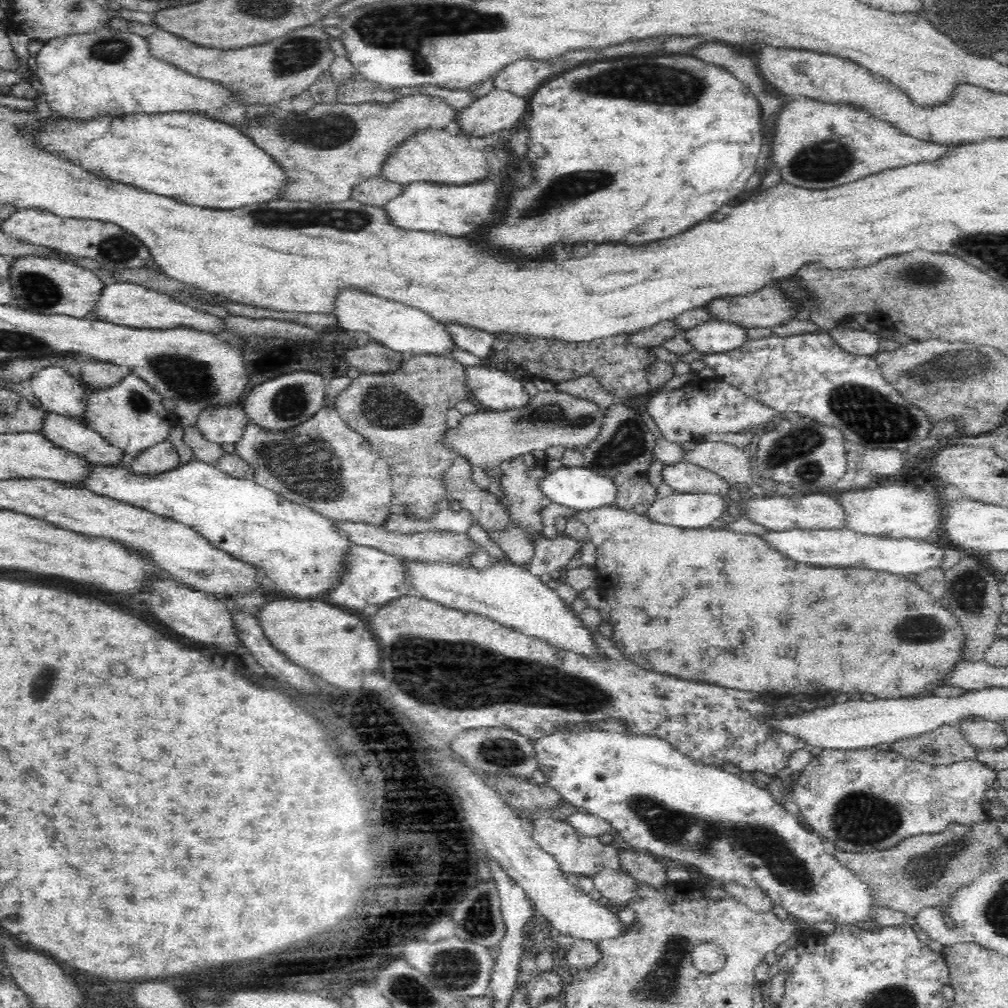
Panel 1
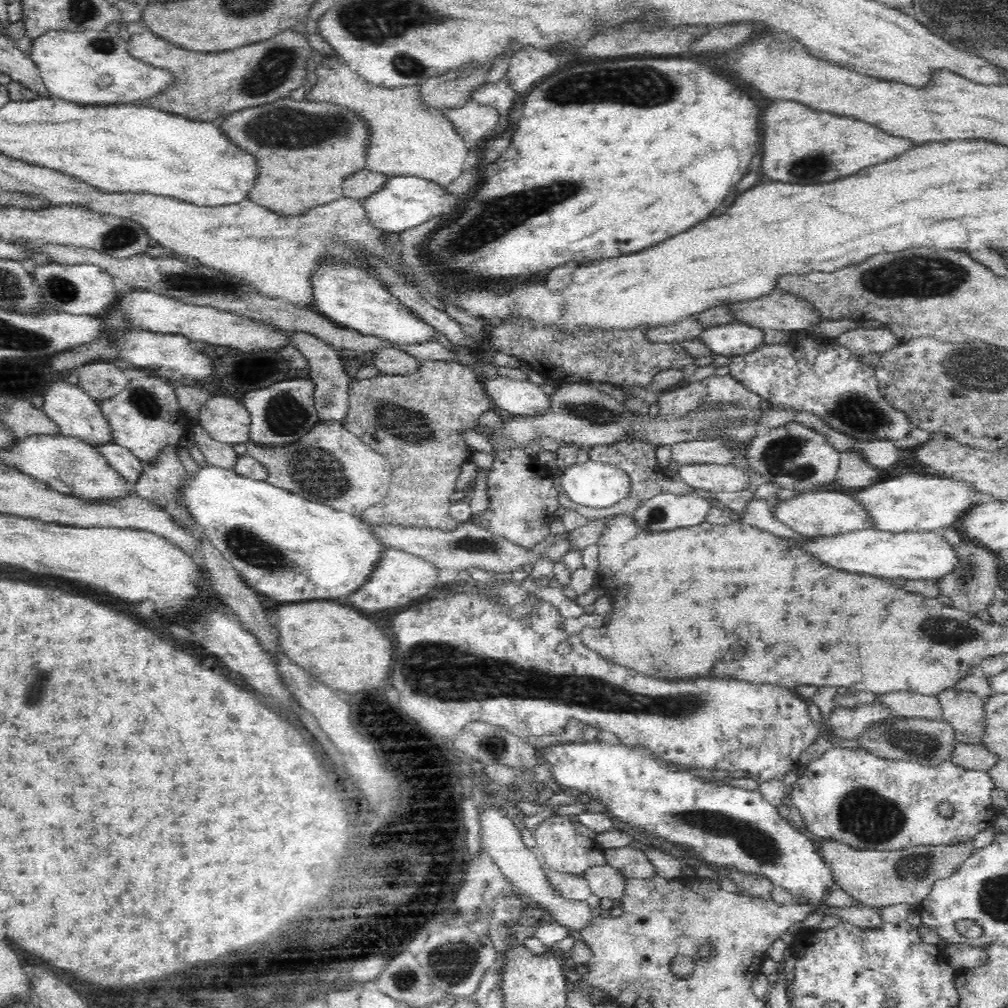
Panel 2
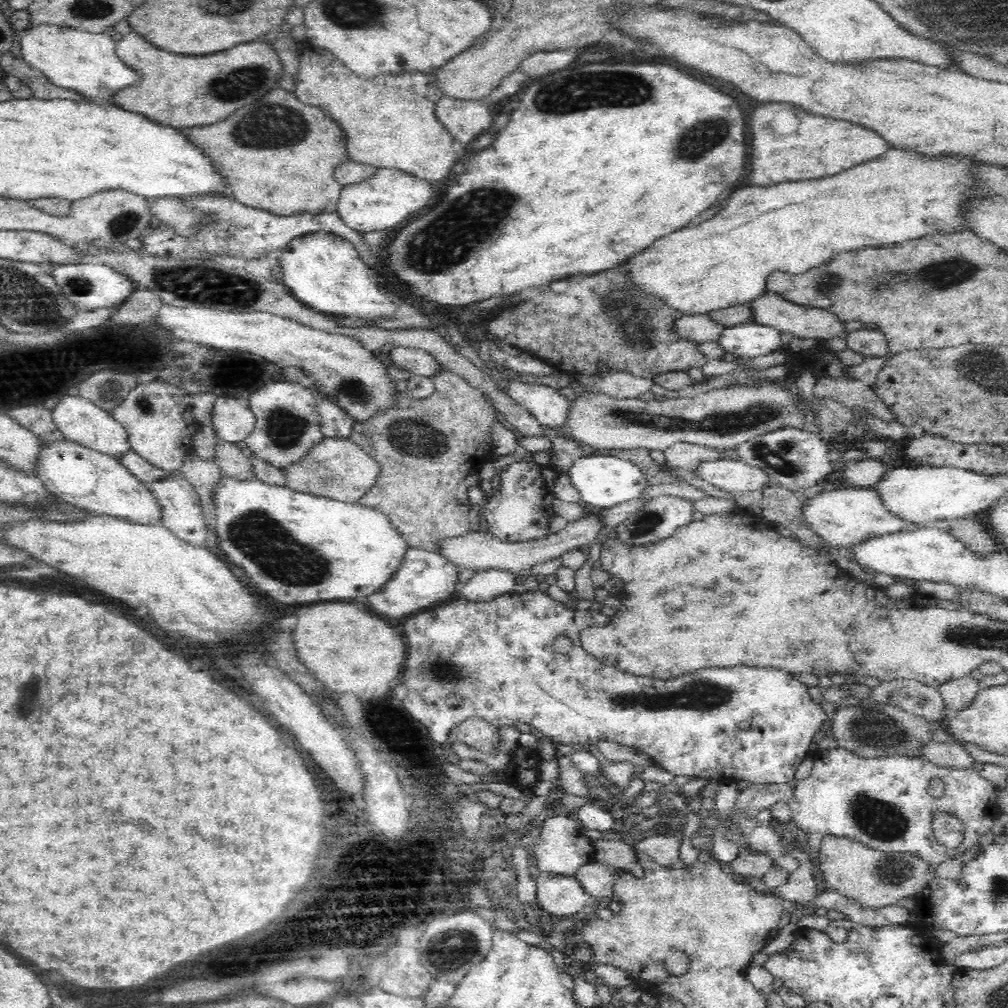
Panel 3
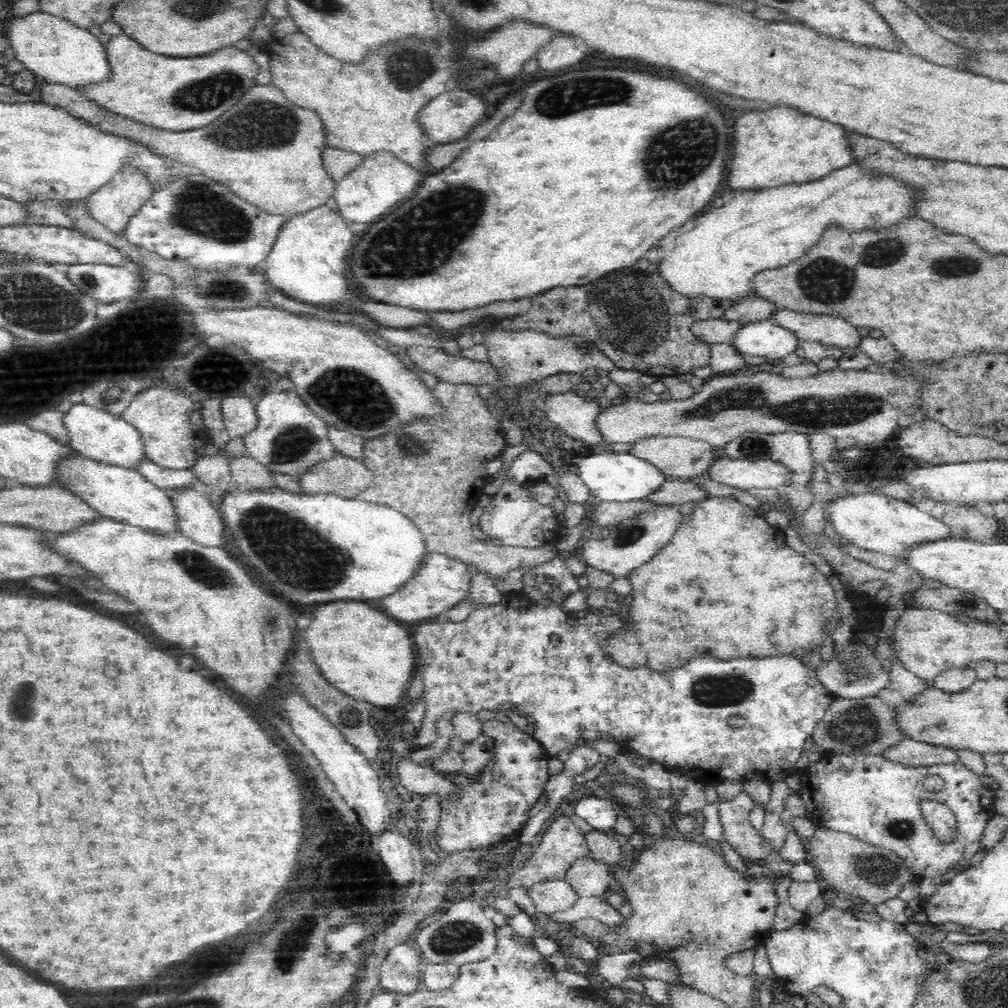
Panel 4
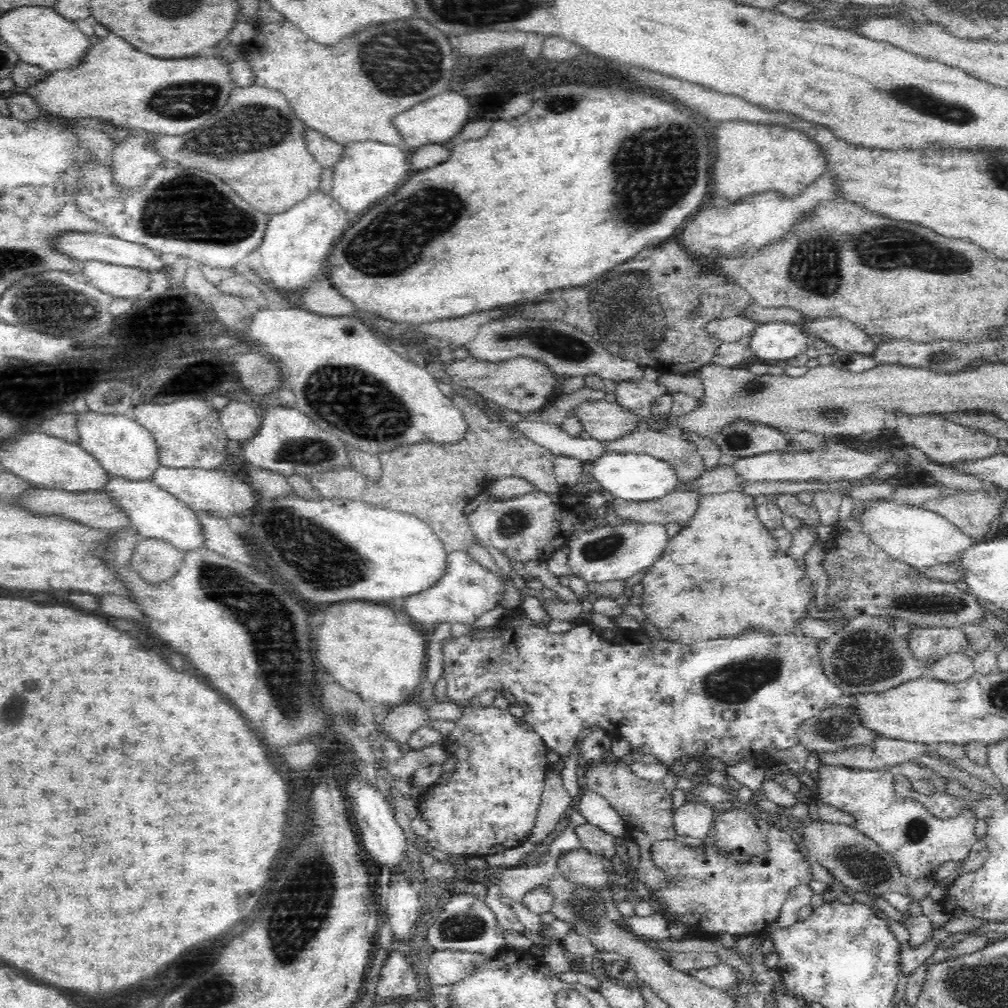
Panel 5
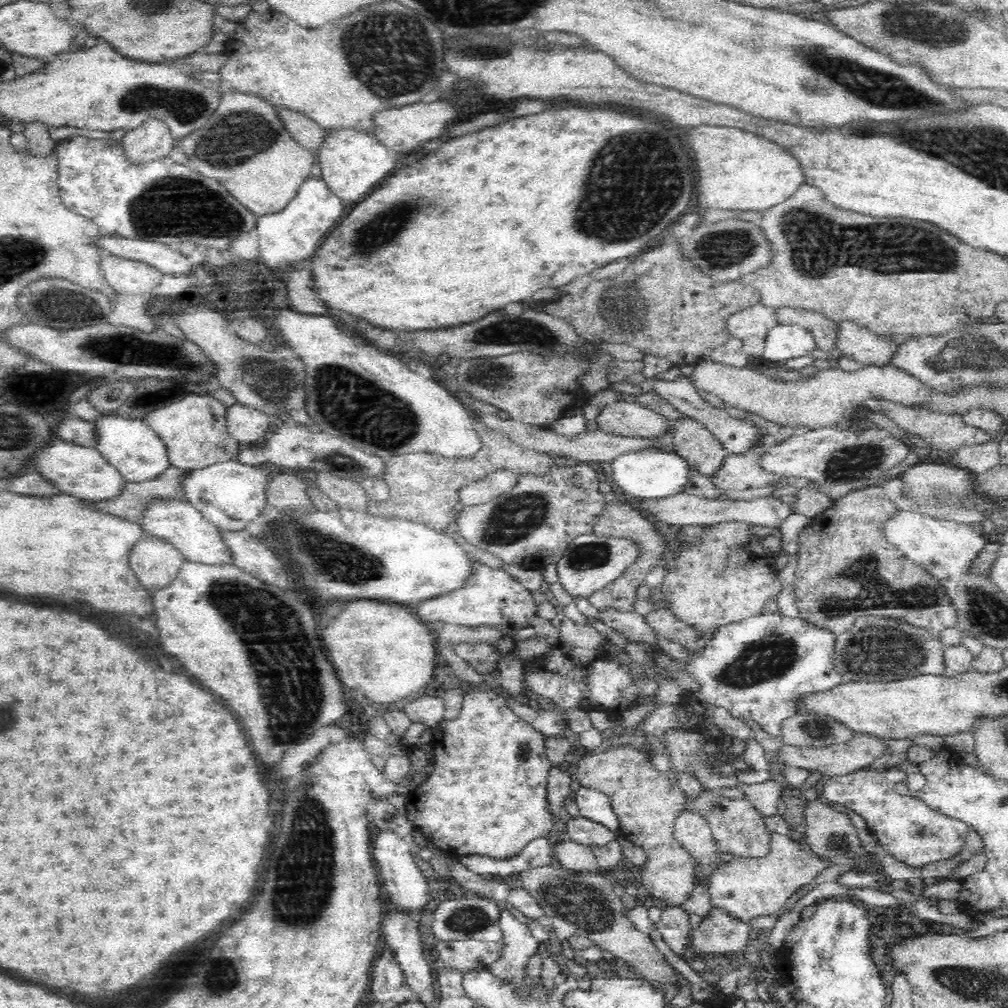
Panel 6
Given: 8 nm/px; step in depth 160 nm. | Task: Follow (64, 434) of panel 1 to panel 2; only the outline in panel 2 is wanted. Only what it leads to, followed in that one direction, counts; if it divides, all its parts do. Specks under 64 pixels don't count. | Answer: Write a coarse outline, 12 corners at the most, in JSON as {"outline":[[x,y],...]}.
{"outline":[[116,443],[98,446],[110,466],[134,487],[143,461]]}

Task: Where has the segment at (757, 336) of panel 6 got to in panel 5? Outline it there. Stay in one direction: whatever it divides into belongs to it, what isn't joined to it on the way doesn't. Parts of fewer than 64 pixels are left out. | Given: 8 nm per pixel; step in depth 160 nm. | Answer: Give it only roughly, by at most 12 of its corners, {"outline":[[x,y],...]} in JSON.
{"outline":[[743,314],[708,323],[721,341],[748,346],[761,325]]}

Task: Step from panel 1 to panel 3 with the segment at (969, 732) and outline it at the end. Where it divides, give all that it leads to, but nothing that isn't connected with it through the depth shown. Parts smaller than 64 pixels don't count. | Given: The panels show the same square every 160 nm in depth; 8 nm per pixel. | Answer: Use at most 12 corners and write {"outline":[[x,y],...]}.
{"outline":[[977,673],[939,687],[946,707],[961,709],[981,690]]}

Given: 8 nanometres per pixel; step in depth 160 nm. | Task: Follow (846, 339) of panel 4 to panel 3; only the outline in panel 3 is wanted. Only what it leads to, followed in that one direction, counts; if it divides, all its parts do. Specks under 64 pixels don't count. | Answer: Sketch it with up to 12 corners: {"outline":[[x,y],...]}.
{"outline":[[772,292],[752,300],[753,322],[785,335],[848,336],[838,317]]}

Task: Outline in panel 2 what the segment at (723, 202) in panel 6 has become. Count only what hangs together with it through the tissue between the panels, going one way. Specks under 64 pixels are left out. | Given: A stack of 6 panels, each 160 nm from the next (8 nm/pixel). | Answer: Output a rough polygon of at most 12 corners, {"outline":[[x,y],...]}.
{"outline":[[776,102],[762,174],[816,184],[913,147],[867,122]]}

